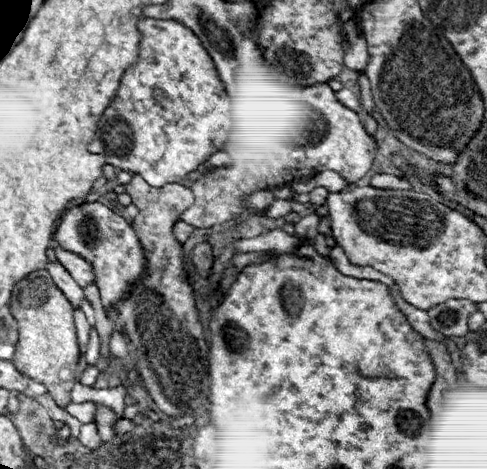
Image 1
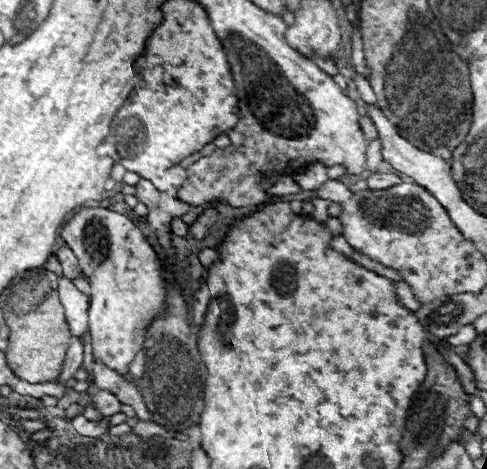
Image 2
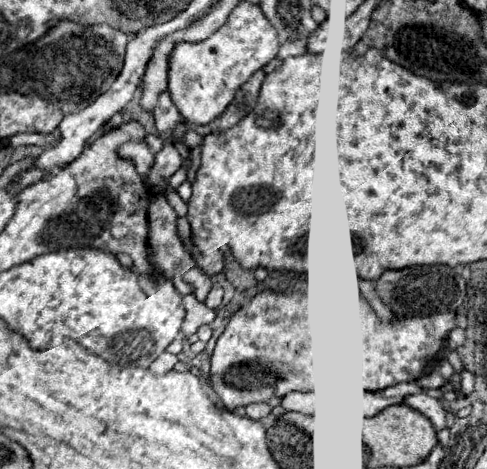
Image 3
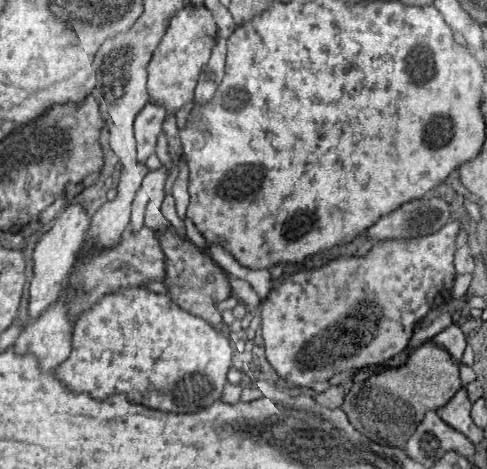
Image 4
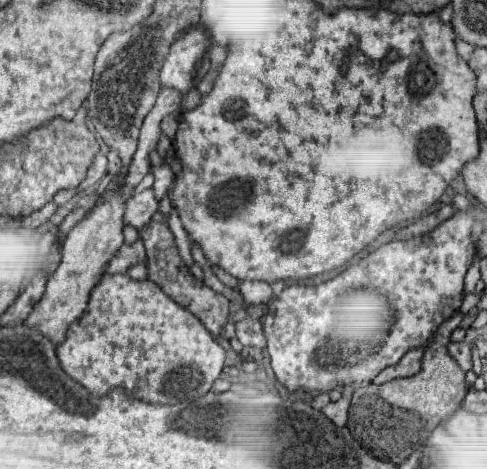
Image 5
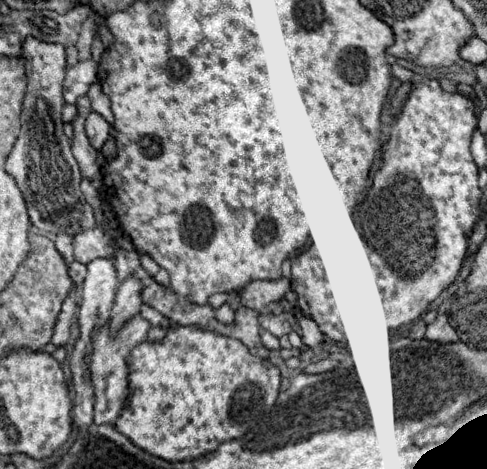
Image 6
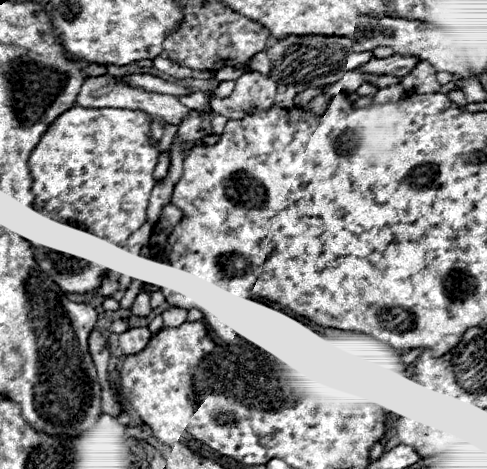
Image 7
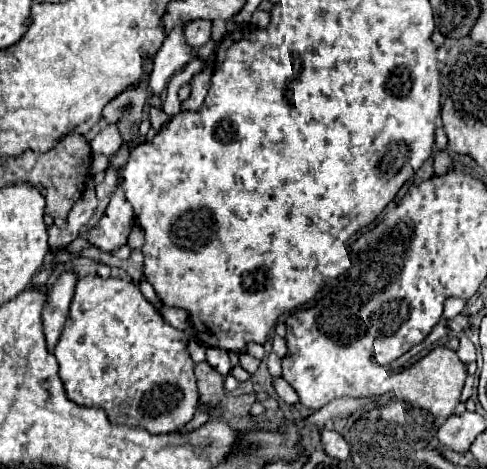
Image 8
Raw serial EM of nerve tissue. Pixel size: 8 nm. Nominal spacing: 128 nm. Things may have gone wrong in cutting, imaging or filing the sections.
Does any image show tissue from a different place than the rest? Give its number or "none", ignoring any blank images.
none

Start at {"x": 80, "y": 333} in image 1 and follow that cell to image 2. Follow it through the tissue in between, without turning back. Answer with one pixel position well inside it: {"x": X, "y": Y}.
{"x": 73, "y": 359}

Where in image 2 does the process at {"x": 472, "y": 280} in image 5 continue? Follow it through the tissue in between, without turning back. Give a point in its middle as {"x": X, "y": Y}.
{"x": 146, "y": 429}

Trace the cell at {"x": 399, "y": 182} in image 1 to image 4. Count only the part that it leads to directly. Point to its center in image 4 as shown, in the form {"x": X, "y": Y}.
{"x": 148, "y": 125}

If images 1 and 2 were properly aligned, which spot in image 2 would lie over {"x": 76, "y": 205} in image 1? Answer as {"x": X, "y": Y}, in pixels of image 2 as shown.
{"x": 81, "y": 204}

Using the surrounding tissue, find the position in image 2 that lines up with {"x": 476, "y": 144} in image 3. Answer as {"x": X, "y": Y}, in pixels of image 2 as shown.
{"x": 315, "y": 428}

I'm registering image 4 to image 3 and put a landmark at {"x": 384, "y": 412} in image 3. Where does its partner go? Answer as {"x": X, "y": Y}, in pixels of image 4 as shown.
{"x": 403, "y": 358}

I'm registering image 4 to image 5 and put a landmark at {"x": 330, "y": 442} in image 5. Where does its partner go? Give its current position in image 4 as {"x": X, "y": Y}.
{"x": 325, "y": 434}

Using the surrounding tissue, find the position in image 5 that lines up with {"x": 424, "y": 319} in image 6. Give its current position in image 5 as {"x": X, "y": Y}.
{"x": 326, "y": 400}

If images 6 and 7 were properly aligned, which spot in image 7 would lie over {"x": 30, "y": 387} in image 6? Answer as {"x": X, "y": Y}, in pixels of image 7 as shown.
{"x": 116, "y": 25}

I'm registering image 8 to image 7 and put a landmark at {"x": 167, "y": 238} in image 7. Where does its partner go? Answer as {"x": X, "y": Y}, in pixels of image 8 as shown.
{"x": 212, "y": 317}

